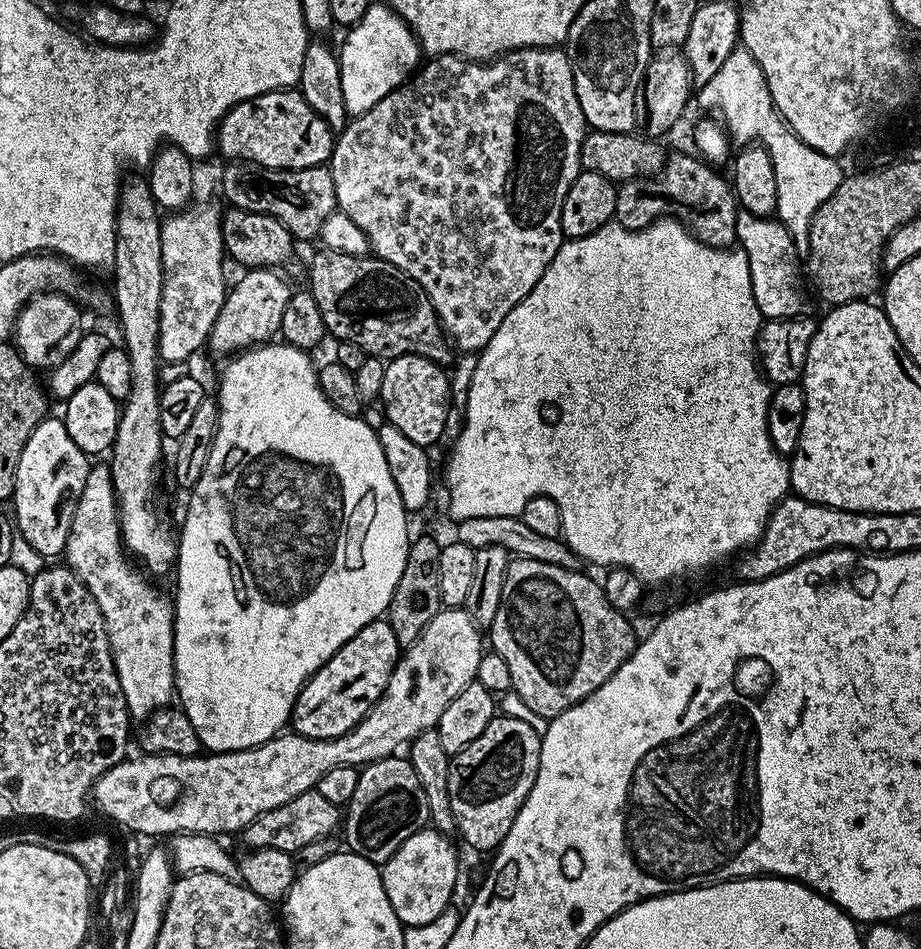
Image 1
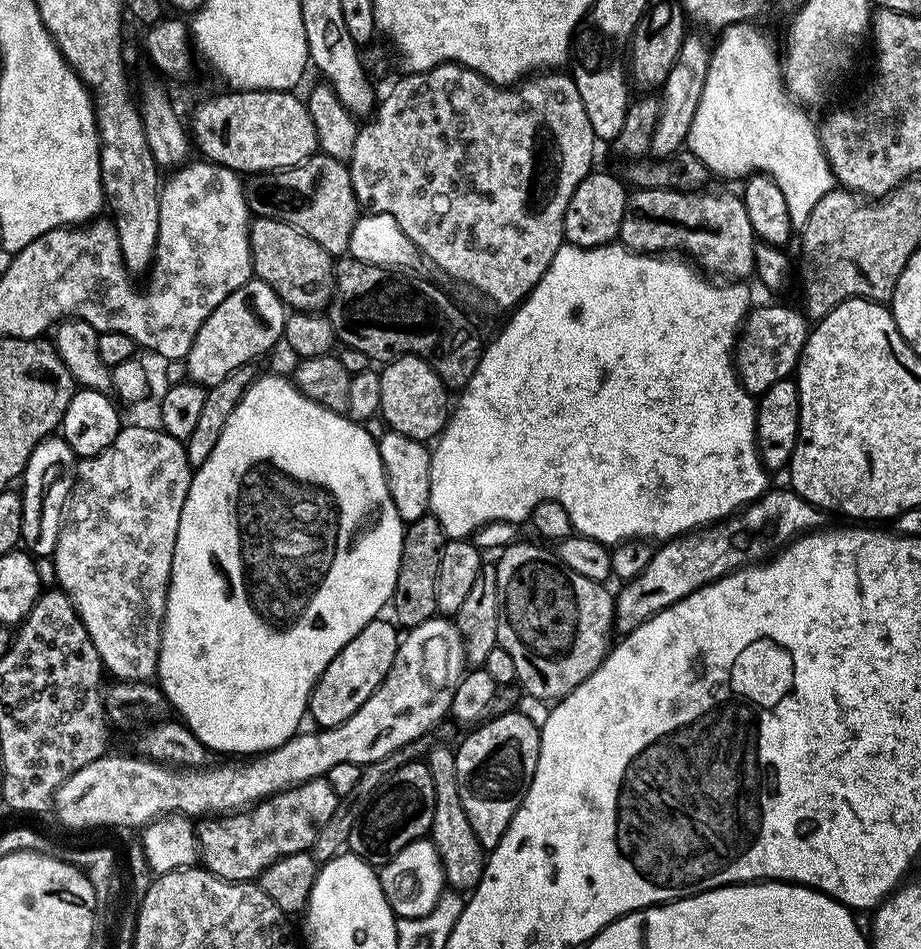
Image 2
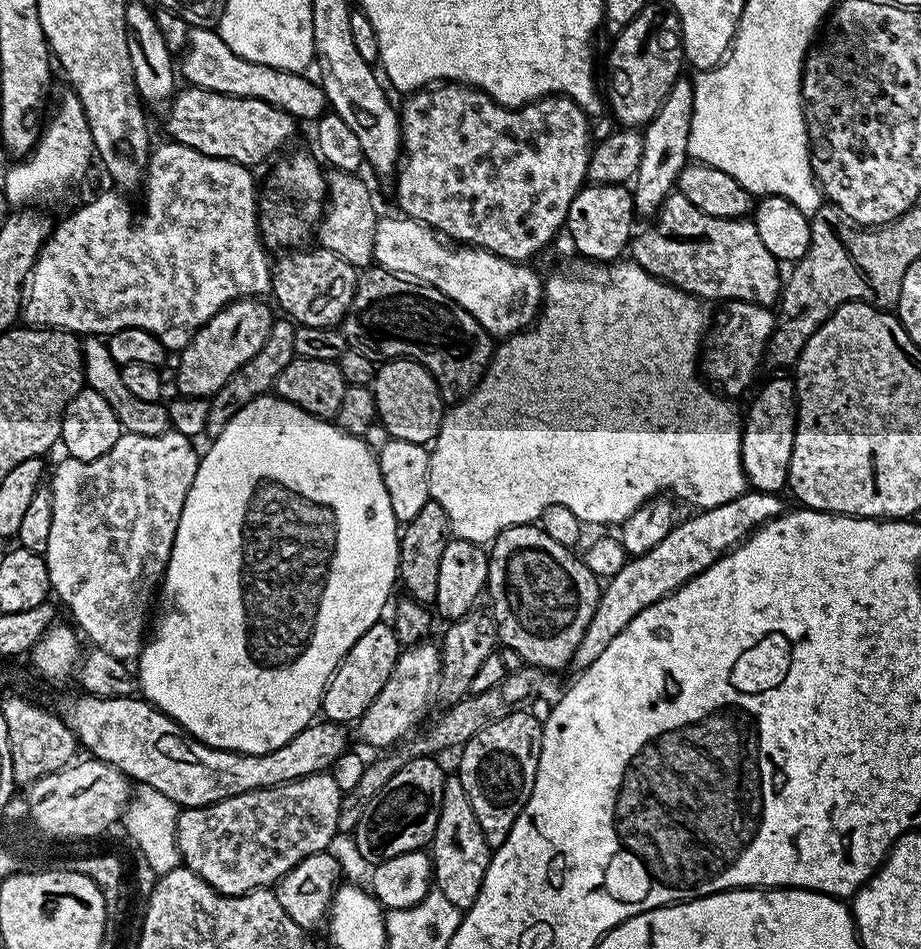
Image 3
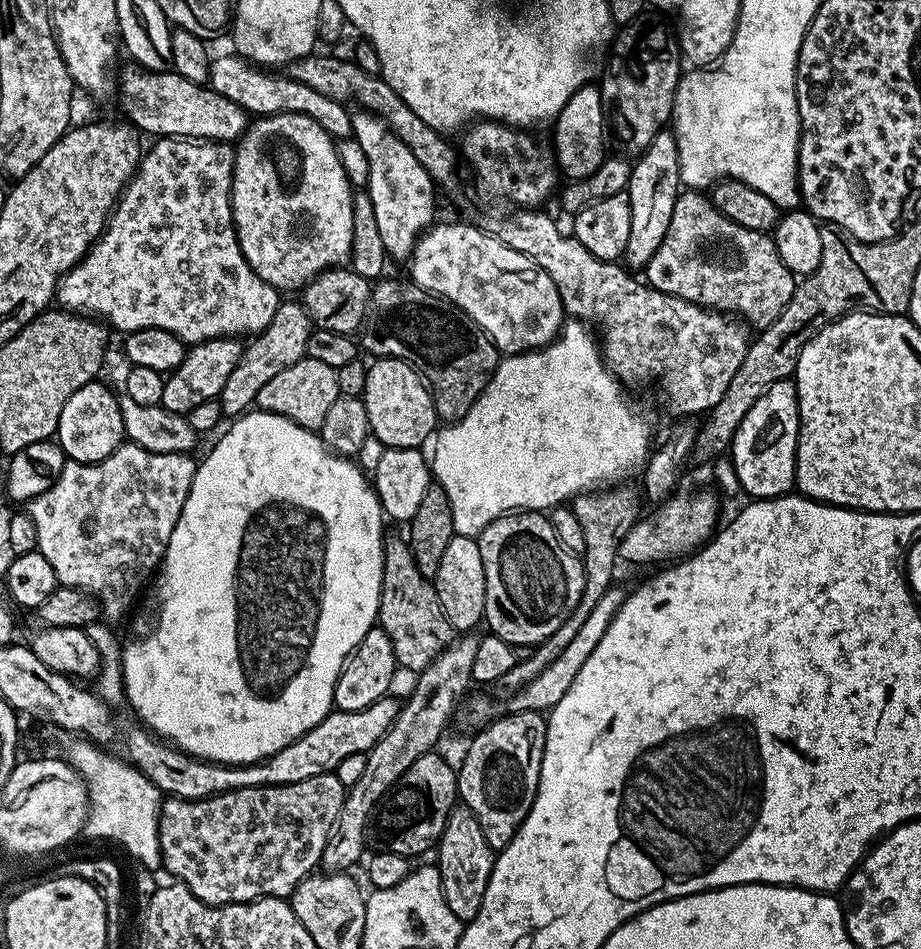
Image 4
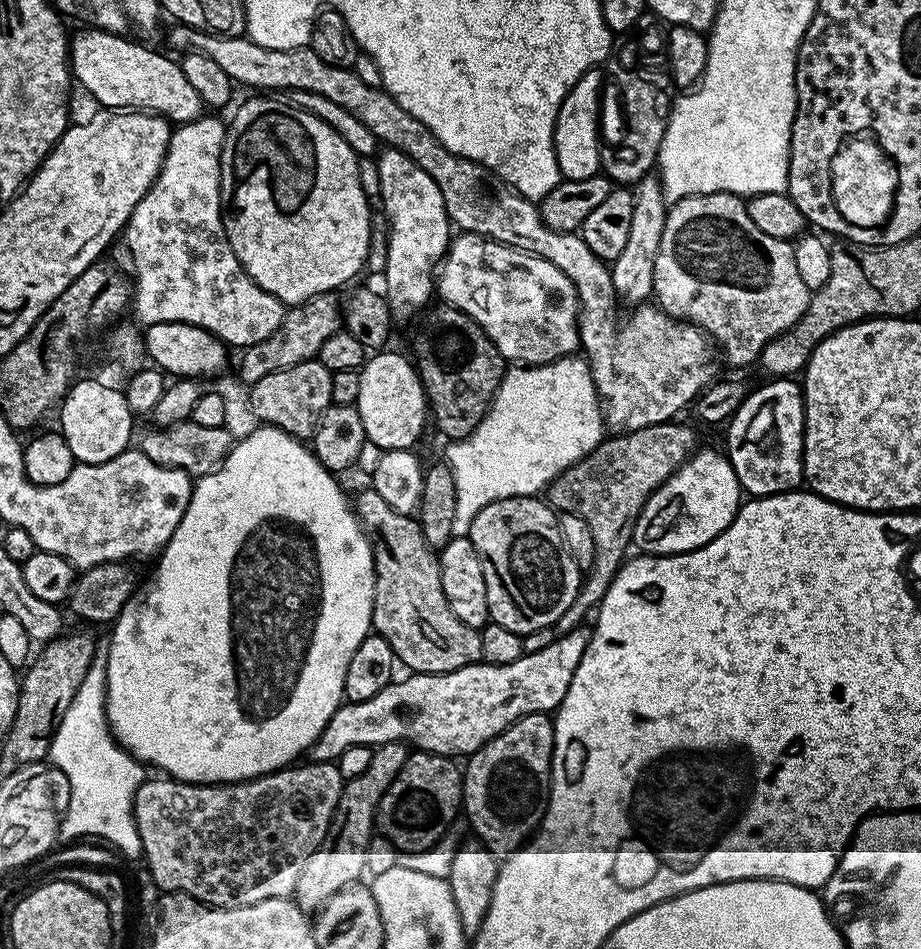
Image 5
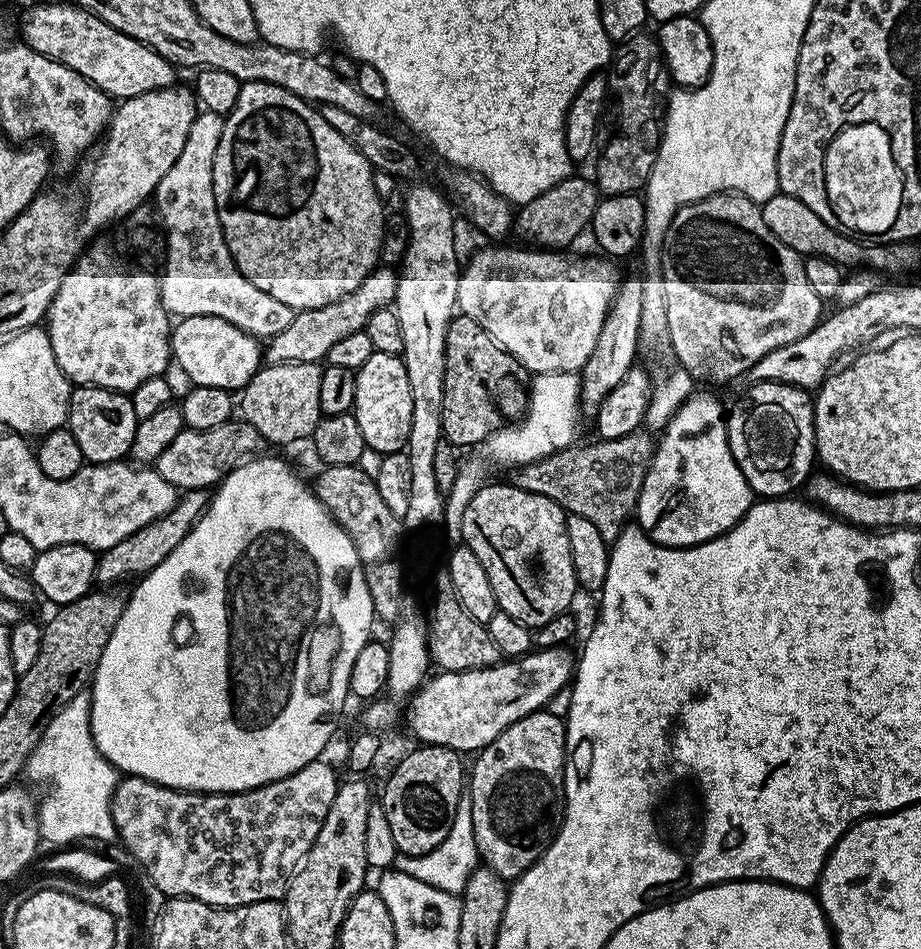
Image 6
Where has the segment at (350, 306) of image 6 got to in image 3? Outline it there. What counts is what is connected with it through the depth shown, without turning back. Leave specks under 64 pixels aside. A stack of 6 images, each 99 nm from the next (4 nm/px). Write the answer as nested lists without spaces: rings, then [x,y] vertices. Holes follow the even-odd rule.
[[[277,319],[272,325],[266,342],[254,354],[254,358],[250,358],[250,362],[242,365],[228,379],[226,386],[222,386],[210,397],[210,418],[208,419],[207,431],[209,437],[215,438],[218,434],[222,434],[222,430],[226,430],[226,422],[230,422],[230,418],[234,418],[234,414],[238,414],[238,410],[242,410],[242,406],[246,406],[260,396],[273,391],[276,376],[282,374],[282,370],[286,370],[286,366],[297,357],[294,350],[294,334],[296,330],[297,325],[291,319]]]

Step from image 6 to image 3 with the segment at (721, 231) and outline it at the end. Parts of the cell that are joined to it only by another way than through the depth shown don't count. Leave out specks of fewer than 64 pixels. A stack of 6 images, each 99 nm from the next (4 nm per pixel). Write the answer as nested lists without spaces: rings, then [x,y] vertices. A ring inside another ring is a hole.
[[[673,191],[662,202],[654,222],[630,244],[631,259],[642,270],[705,302],[745,300],[772,306],[782,291],[781,265],[766,250],[751,219],[727,220],[702,214],[694,202]]]

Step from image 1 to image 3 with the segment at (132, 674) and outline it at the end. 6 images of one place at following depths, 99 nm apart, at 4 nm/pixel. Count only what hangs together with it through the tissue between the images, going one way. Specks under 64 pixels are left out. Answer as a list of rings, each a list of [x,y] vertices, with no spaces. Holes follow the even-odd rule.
[[[171,430],[157,436],[124,432],[118,438],[118,442],[114,442],[114,446],[110,446],[110,450],[106,454],[102,454],[102,458],[94,458],[93,460],[64,458],[64,461],[57,466],[56,477],[52,480],[52,488],[50,487],[52,498],[50,542],[46,542],[46,550],[42,554],[50,574],[51,591],[54,596],[57,596],[55,599],[61,605],[64,603],[72,611],[73,618],[71,617],[71,619],[74,621],[75,627],[85,637],[88,635],[95,647],[106,650],[106,654],[114,654],[114,658],[125,662],[135,661],[145,643],[144,623],[148,620],[148,607],[152,604],[152,595],[155,592],[157,595],[164,578],[164,572],[168,569],[168,559],[172,553],[174,538],[178,530],[178,518],[182,518],[182,506],[186,506],[186,494],[190,494],[190,486],[194,486],[194,474],[198,474],[201,453],[198,448],[196,452],[196,448],[192,444],[195,444],[193,437],[183,436]]]

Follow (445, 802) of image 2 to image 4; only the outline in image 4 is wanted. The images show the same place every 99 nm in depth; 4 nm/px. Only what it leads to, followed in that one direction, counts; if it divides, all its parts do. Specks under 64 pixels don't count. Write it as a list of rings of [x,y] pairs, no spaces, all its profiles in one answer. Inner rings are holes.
[[[462,802],[450,810],[446,818],[446,826],[440,835],[438,845],[438,867],[440,885],[446,898],[446,906],[462,922],[467,922],[482,910],[482,898],[486,898],[486,886],[490,886],[490,874],[494,863],[494,850],[486,842],[486,834],[482,834],[482,826],[474,814]]]

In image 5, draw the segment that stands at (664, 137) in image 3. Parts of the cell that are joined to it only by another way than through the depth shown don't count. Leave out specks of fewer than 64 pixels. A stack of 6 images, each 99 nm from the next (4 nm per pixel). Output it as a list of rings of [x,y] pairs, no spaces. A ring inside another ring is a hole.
[[[652,174],[641,178],[634,188],[634,215],[630,218],[626,246],[622,254],[618,254],[618,258],[610,264],[614,290],[625,305],[639,306],[653,295],[654,258],[658,258],[658,246],[662,246],[662,230],[666,226],[668,210],[669,205],[665,201],[659,179]]]

